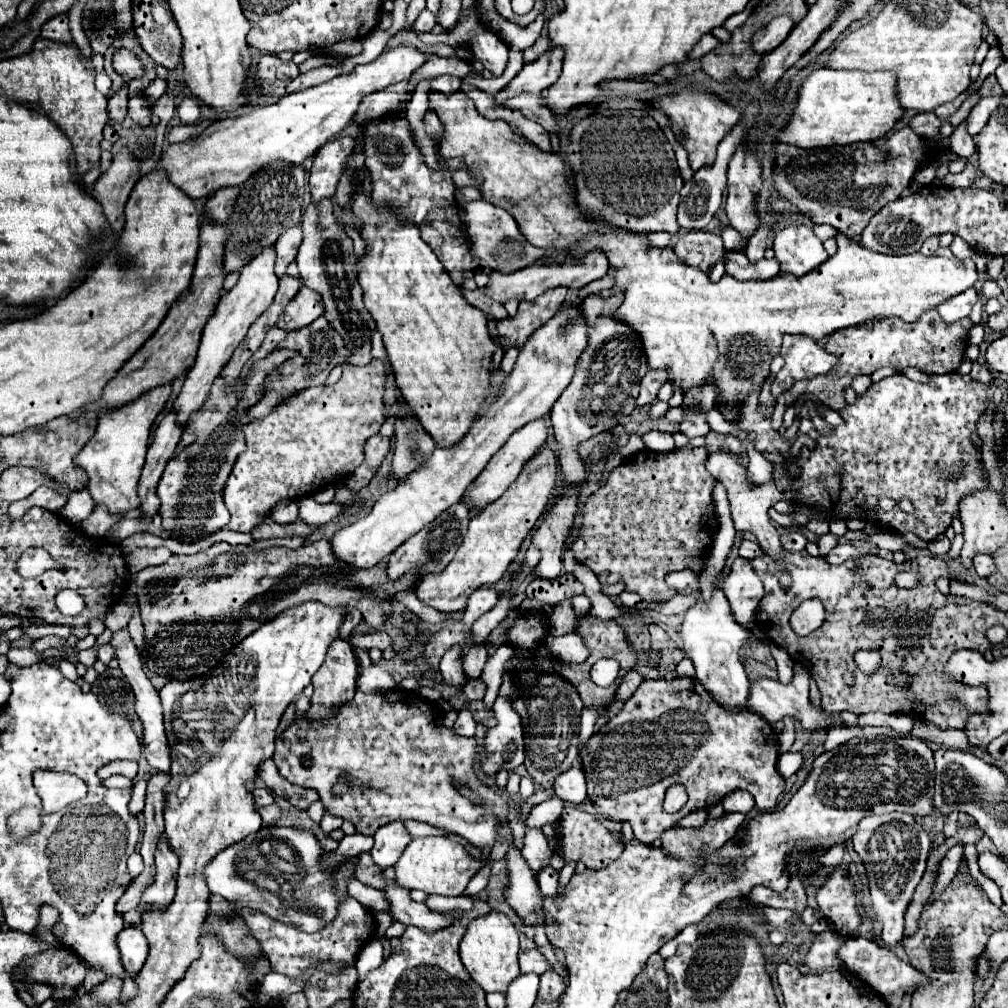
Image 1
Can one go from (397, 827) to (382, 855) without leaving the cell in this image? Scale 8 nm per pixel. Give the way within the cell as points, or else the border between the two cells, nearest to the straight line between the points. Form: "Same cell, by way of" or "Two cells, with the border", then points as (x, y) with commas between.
Same cell, by way of (392, 842)

